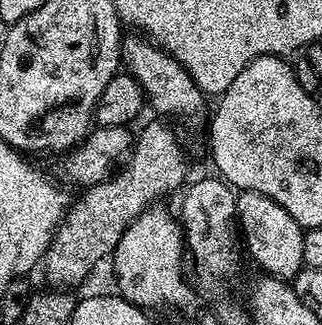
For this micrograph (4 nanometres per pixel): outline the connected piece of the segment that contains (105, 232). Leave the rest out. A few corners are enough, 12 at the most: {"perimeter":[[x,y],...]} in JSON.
{"perimeter":[[164,119],[114,179],[69,204],[42,258],[68,291],[126,227],[179,190],[188,157]]}

